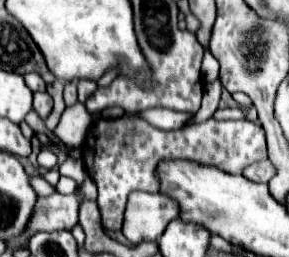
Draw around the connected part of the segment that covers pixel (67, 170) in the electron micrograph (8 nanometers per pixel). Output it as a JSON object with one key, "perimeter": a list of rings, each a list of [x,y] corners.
{"perimeter":[[[65,160],[63,164],[59,164],[59,174],[61,176],[71,176],[73,180],[77,180],[77,184],[81,184],[87,178],[87,170],[83,166],[81,160]]]}

